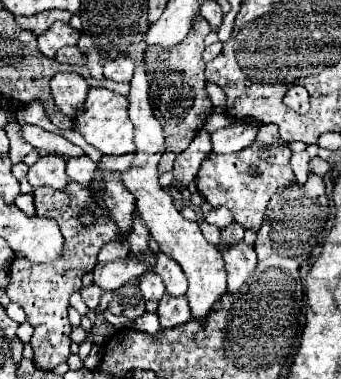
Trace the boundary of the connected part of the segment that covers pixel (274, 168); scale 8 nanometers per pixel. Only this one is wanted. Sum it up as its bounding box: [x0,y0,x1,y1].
[197,141,295,233]

